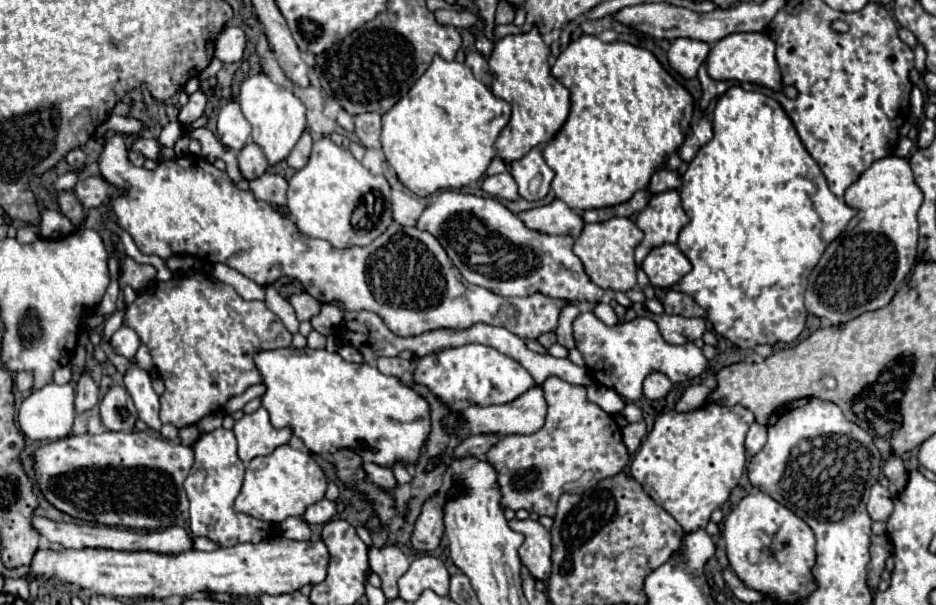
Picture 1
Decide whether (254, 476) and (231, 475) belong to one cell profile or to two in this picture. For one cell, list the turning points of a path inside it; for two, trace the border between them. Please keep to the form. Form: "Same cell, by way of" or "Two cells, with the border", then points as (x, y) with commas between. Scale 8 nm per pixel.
Two cells, with the border (246, 464), (243, 486), (241, 487), (240, 495), (235, 499), (234, 508), (239, 513), (246, 513), (255, 519), (277, 525)

